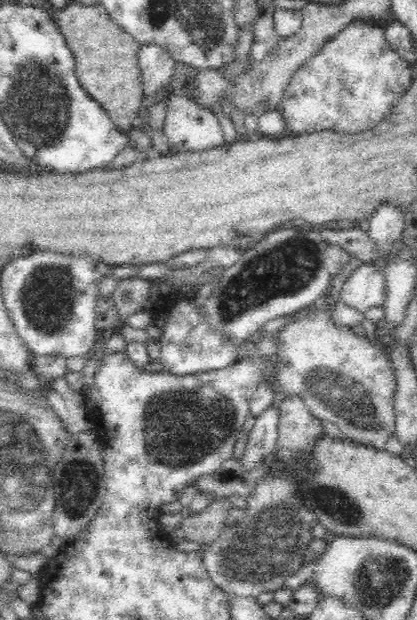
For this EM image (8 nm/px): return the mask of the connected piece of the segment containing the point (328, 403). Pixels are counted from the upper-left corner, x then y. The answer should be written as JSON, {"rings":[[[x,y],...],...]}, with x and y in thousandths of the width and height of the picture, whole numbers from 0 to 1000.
{"rings":[[[794,500],[727,510],[710,518],[691,519],[674,531],[679,566],[657,574],[671,574],[674,587],[659,590],[652,602],[671,623],[688,629],[683,634],[719,634],[734,647],[734,655],[763,674],[803,682],[823,705],[906,727],[926,726],[928,715],[957,705],[947,660],[957,616],[942,589],[906,548],[892,552],[851,540],[835,526],[801,523],[789,518],[791,505]]]}

